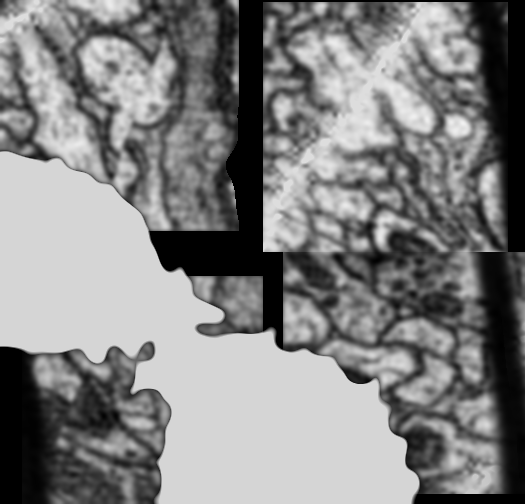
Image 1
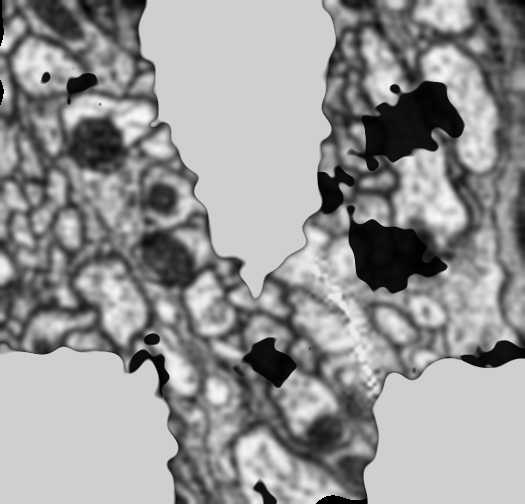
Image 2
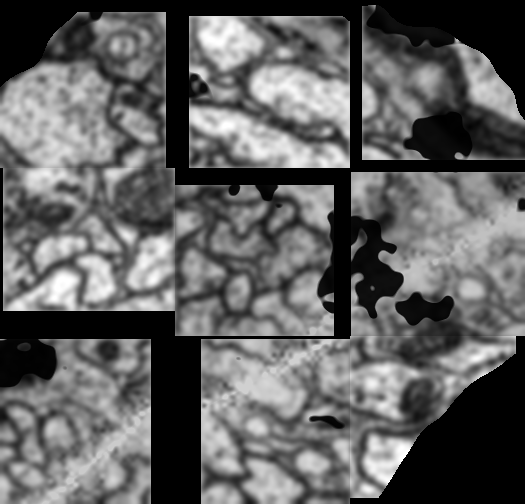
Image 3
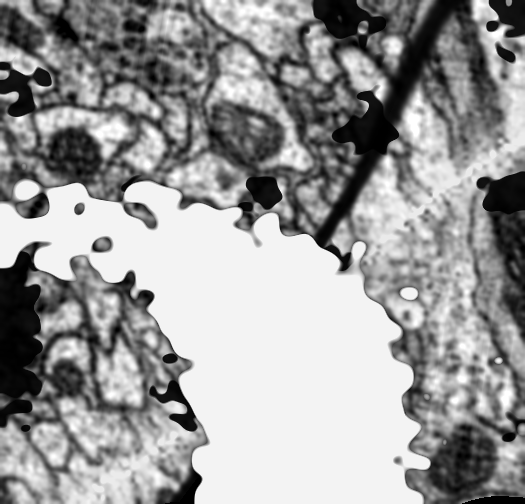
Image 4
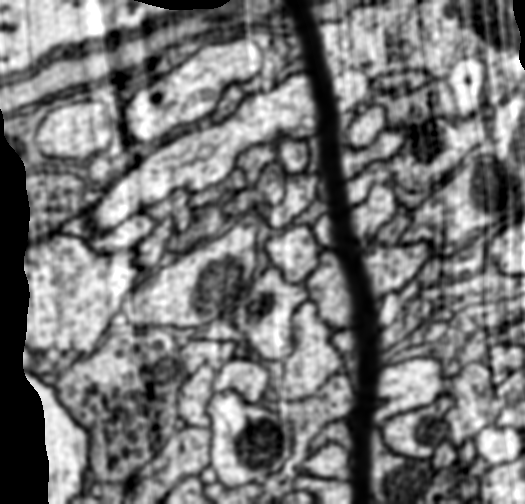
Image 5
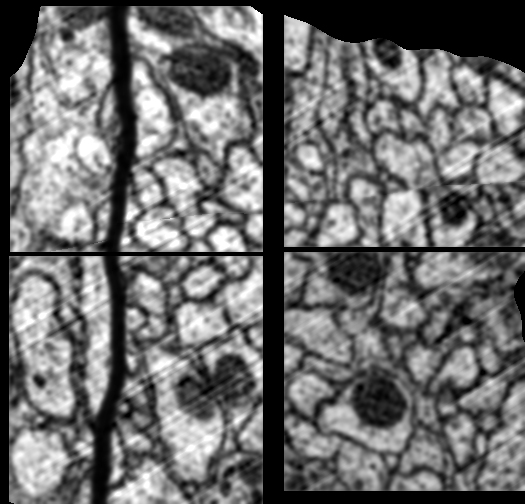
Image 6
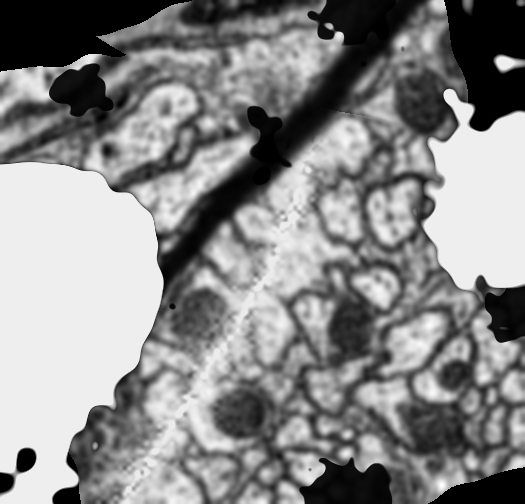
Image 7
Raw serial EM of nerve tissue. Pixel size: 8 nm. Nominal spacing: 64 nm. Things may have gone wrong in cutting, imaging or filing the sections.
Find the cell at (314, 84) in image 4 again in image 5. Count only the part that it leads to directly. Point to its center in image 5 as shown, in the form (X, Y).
(152, 247)

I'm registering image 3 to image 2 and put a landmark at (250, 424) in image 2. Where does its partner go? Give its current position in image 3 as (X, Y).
(355, 439)

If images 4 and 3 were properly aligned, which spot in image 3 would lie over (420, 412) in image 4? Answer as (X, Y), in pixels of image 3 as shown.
(516, 315)

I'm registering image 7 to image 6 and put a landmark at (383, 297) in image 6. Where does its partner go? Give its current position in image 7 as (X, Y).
(339, 368)

